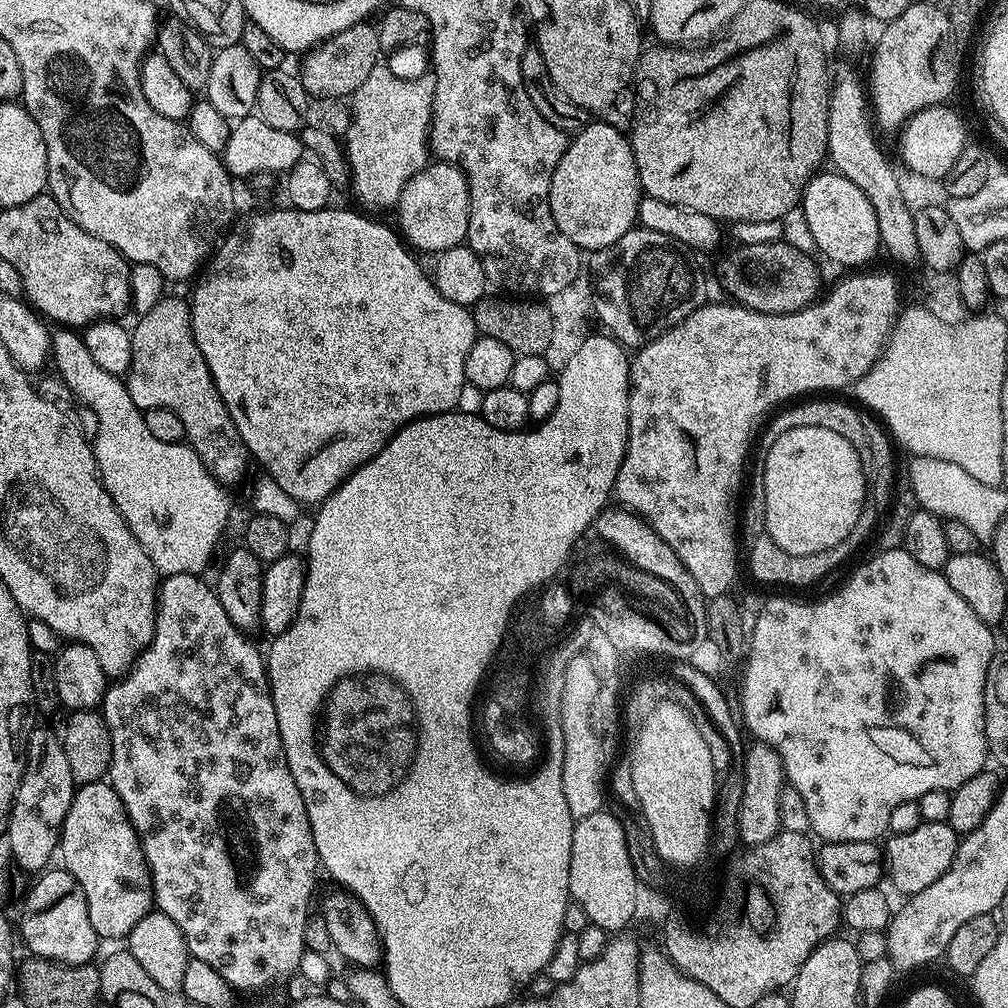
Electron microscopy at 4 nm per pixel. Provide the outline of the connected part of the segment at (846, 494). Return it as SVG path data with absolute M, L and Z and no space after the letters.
M794 426L771 441L764 456L764 528L763 531L786 554L818 554L838 546L853 535L866 507L864 466L854 446L826 426Z

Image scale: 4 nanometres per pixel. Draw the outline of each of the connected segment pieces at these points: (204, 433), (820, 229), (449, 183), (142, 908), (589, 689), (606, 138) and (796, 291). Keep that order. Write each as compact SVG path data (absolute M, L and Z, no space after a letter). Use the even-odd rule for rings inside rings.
M171 294L154 306L154 310L143 313L139 317L136 328L131 329L132 357L130 370L126 377L128 393L134 398L134 406L145 408L165 408L178 418L182 418L182 426L187 443L198 452L217 480L230 484L240 479L250 465L250 453L238 434L238 426L234 426L234 418L230 418L230 410L226 410L226 402L222 402L222 394L218 394L218 386L210 374L210 366L206 366L206 358L202 358L202 350L198 350L198 342L194 342L192 329L192 309L187 299Z
M824 170L809 180L804 188L802 207L810 232L820 252L824 251L836 264L845 264L848 270L856 270L881 251L878 234L878 214L870 206L870 198L850 178L835 170Z
M432 162L406 182L394 212L400 215L399 231L403 239L413 249L421 248L424 252L439 254L461 247L467 241L469 210L468 180L464 171L455 164Z
M99 780L79 785L70 802L70 810L66 810L64 829L60 832L58 856L63 867L82 886L82 894L86 894L86 910L90 910L90 922L94 925L96 935L101 941L123 941L138 926L138 922L147 912L153 911L152 876L148 873L148 863L144 852L140 849L140 840L126 810L122 806L122 798L113 790L111 783Z
M578 654L574 658L570 658L570 662L566 666L566 682L562 690L562 726L566 729L566 777L564 780L564 791L568 794L568 805L570 806L570 814L574 818L581 816L589 816L595 812L601 811L605 807L604 790L606 794L606 777L610 772L609 762L600 764L600 744L596 744L594 733L588 732L588 700L592 700L592 696L596 696L596 678L589 664L586 654Z
M585 124L571 137L554 170L554 178L550 178L550 214L554 214L558 230L585 253L609 248L637 223L641 199L631 139L612 124Z
M775 238L769 244L748 244L745 248L736 248L729 256L724 256L716 264L716 272L720 275L720 284L729 292L731 299L745 308L753 308L756 312L770 314L786 314L797 312L809 307L821 295L820 272L816 269L813 257L807 252L795 249L785 244L780 238Z

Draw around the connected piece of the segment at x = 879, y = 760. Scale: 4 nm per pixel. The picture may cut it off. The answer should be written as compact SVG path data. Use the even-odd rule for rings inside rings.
M900 546L880 550L877 553L873 560L866 561L833 596L828 596L825 600L816 600L813 604L799 604L796 600L768 600L764 605L759 605L756 621L754 622L754 630L750 633L750 647L746 652L746 663L743 665L743 667L745 666L744 685L740 688L740 708L744 711L744 718L742 714L743 723L746 728L746 723L748 723L748 728L756 735L753 737L757 741L771 744L772 748L779 753L784 763L784 774L787 783L794 790L798 790L798 794L802 794L802 802L806 802L806 812L810 814L811 831L813 833L817 832L821 836L819 839L824 842L879 841L881 839L879 836L882 835L881 837L883 837L888 832L890 813L896 807L902 806L902 802L919 801L920 796L930 790L951 792L953 788L962 786L962 782L970 782L970 778L974 778L974 774L985 771L987 764L984 763L989 763L990 760L988 743L986 742L986 730L984 729L984 691L986 690L986 670L990 670L992 657L998 651L996 640L992 637L993 629L986 622L982 622L982 618L978 618L978 614L974 614L974 610L970 610L970 606L966 606L966 601L954 591L954 586L950 586L950 582L946 582L943 571L927 569L926 566L920 565L910 553Z

